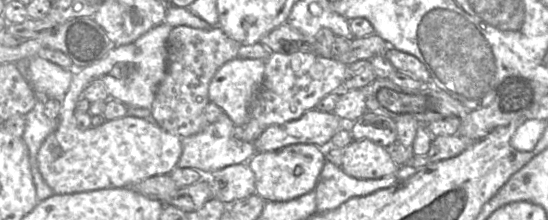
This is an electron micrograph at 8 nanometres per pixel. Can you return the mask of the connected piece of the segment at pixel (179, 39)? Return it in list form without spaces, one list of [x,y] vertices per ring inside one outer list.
[[[186,25],[173,27],[168,39],[166,76],[157,87],[151,106],[151,118],[165,131],[180,138],[195,135],[209,124],[204,109],[210,102],[209,84],[216,71],[234,59],[242,44],[227,36],[219,27],[199,29]]]

